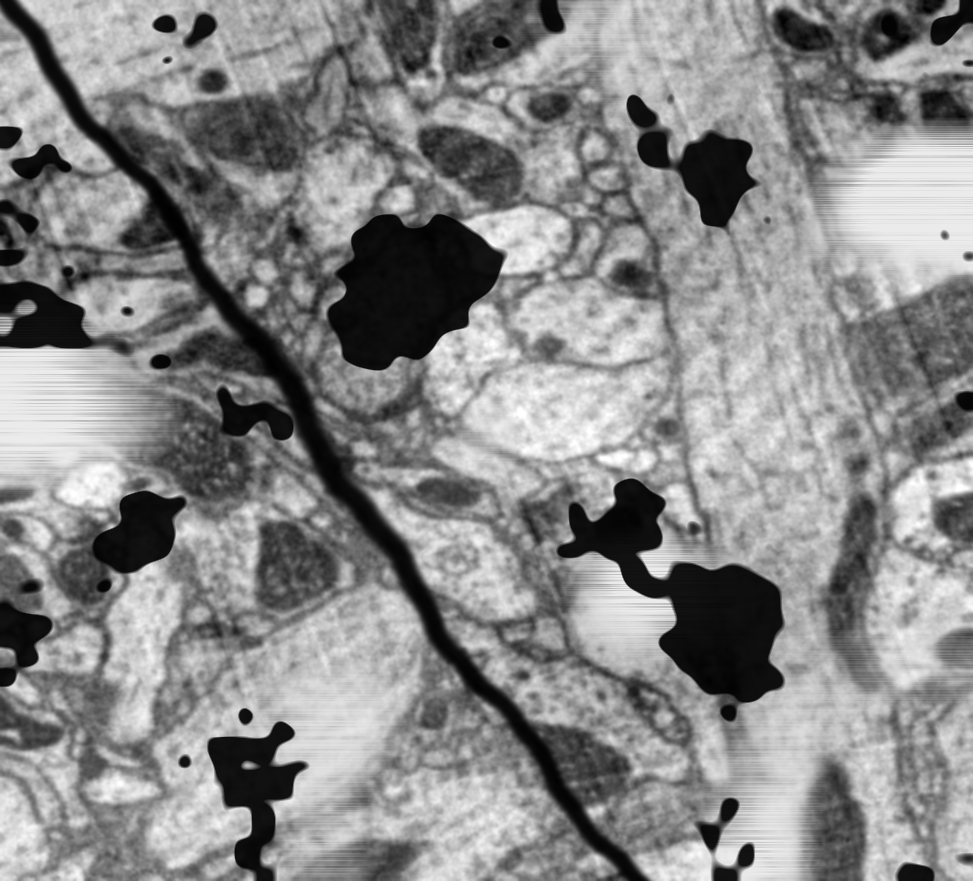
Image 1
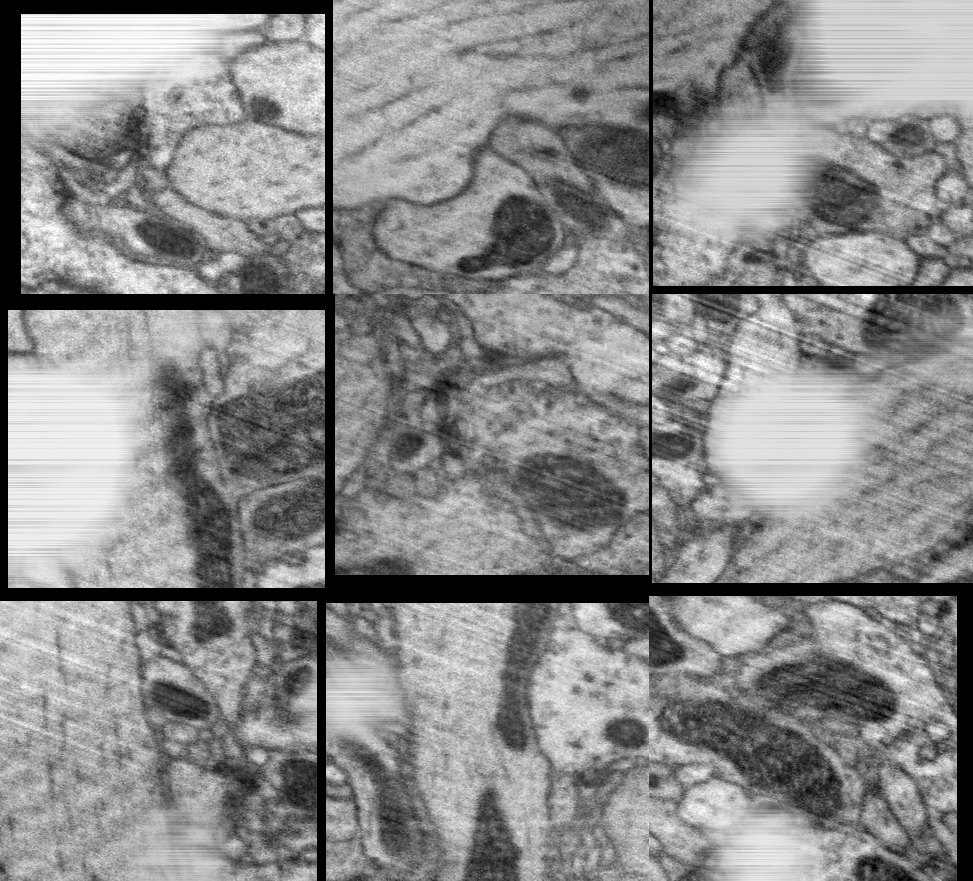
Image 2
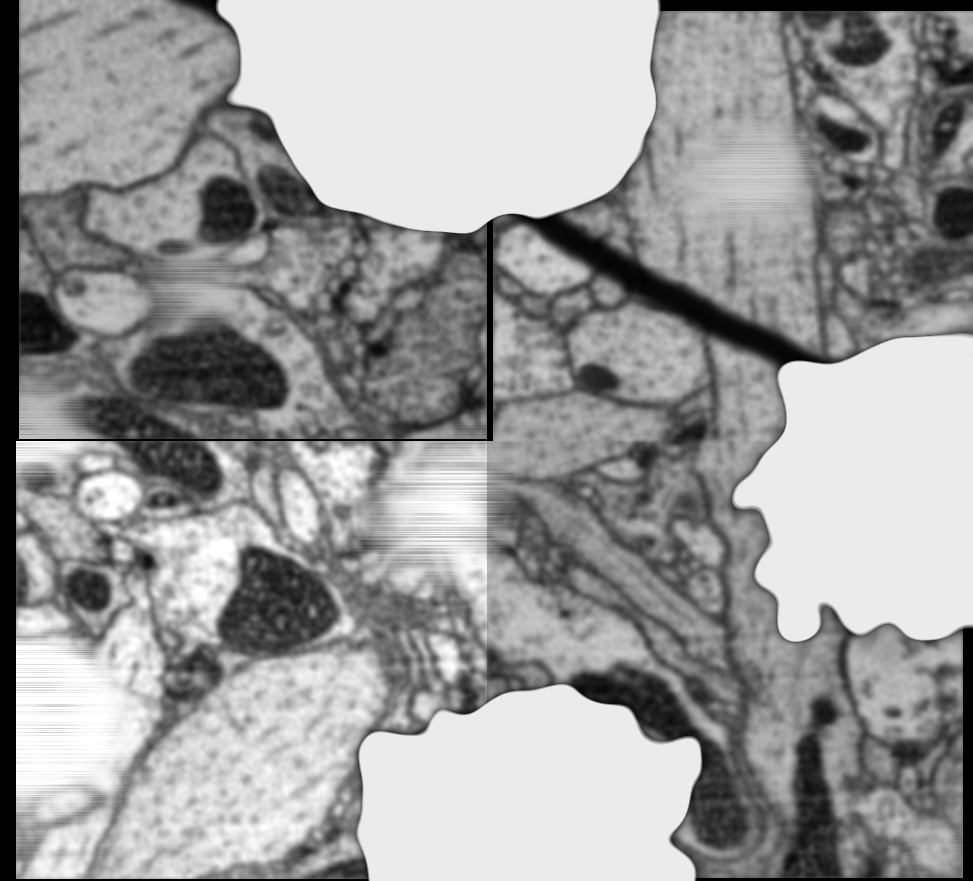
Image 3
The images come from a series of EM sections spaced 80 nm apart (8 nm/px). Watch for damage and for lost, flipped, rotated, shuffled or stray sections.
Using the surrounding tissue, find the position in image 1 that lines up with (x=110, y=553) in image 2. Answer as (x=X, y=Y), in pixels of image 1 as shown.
(x=751, y=484)

